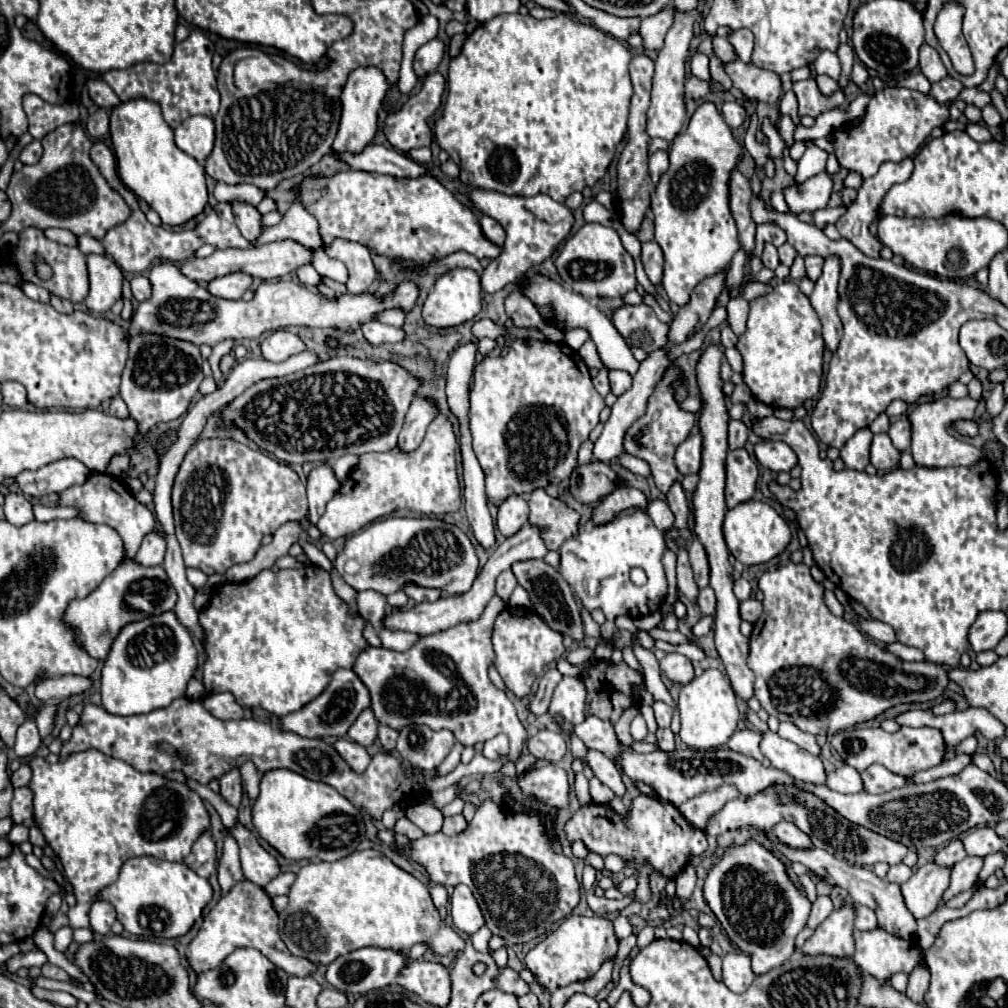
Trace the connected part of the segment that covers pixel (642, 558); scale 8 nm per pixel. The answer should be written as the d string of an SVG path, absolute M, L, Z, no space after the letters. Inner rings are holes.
M625 511L623 515L619 515L619 519L615 519L615 523L607 523L603 527L595 527L591 521L583 523L579 529L579 535L575 539L567 539L567 543L563 543L563 547L559 549L559 555L561 555L559 573L571 585L575 597L581 601L585 609L589 611L601 609L609 621L613 621L619 615L627 615L635 619L635 617L655 613L665 599L667 577L661 563L663 551L665 551L665 535L653 525L651 517L643 511ZM633 567L641 567L647 573L647 583L643 587L635 587L629 581L629 571Z

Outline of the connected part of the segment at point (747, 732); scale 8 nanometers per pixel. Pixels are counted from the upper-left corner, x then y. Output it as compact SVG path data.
M737 729L729 741L727 741L727 747L731 751L737 751L741 755L747 755L747 757L753 757L757 761L763 761L763 755L759 751L759 743L761 743L761 735L753 729Z

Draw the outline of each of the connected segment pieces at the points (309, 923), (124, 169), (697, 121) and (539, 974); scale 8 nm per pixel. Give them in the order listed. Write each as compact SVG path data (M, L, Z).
M377 849L355 851L333 863L319 861L301 867L289 891L289 905L279 913L279 935L293 955L305 957L319 965L329 965L339 955L361 947L391 947L397 951L407 951L419 941L427 941L435 953L463 951L465 947L465 941L439 919L429 889Z
M133 99L111 111L111 139L121 181L137 197L145 199L161 217L163 225L177 227L205 211L209 191L203 167L173 141L173 129L163 123L157 103Z
M711 101L701 103L689 121L689 131L673 139L669 149L671 165L655 187L651 211L655 219L655 241L665 253L661 285L679 307L687 303L699 281L727 267L739 249L737 227L727 207L727 175L731 175L739 159L741 147Z
M569 915L553 933L549 933L525 955L523 963L535 975L541 987L545 987L547 991L555 991L573 981L589 979L601 967L601 963L609 957L615 957L615 953L617 937L613 933L613 923L609 919Z

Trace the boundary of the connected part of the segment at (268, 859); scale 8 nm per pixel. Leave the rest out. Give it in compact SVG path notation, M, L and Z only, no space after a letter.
M237 825L231 835L239 843L241 849L241 869L247 881L265 887L273 877L279 875L279 865L275 857L271 857L257 841L257 837L247 831L243 825Z

